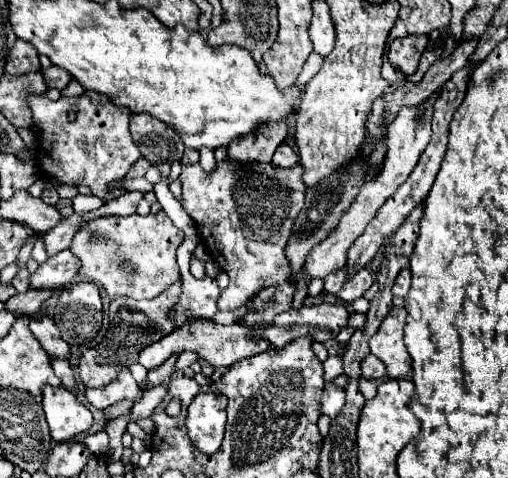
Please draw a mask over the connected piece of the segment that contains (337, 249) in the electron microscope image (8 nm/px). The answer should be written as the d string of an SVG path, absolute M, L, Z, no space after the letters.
M440 90L432 92L426 100L422 100L416 106L402 106L400 112L396 114L396 118L388 124L388 152L386 152L386 160L384 160L384 168L380 172L380 176L368 176L366 182L360 188L360 194L356 196L356 200L350 204L348 210L342 212L338 226L328 234L326 240L322 240L320 244L316 244L312 248L312 252L306 256L306 262L302 266L302 272L308 278L326 278L330 274L336 274L338 270L344 268L346 264L346 252L352 246L352 242L364 232L366 224L374 218L374 214L382 208L382 204L388 200L388 196L392 196L400 184L404 184L404 180L408 178L408 174L414 170L414 166L418 164L420 154L424 152L432 130L430 130L430 122L432 122L432 110L434 110L434 102L440 98Z

